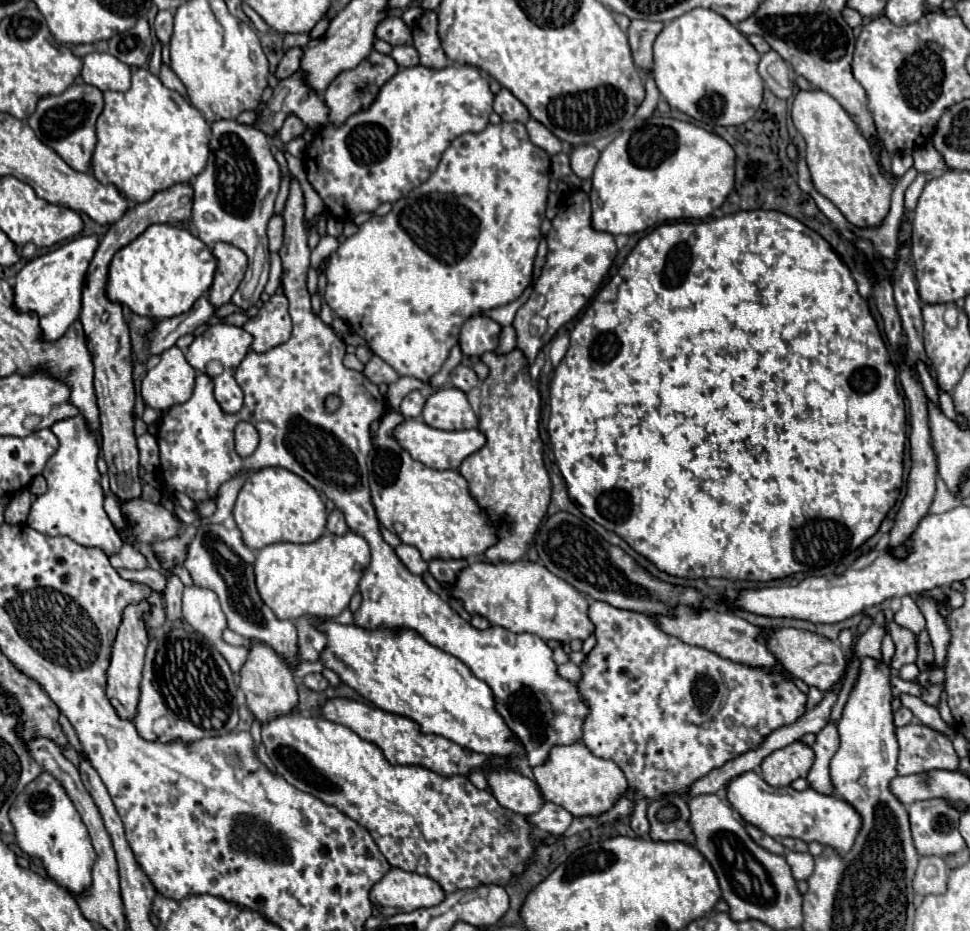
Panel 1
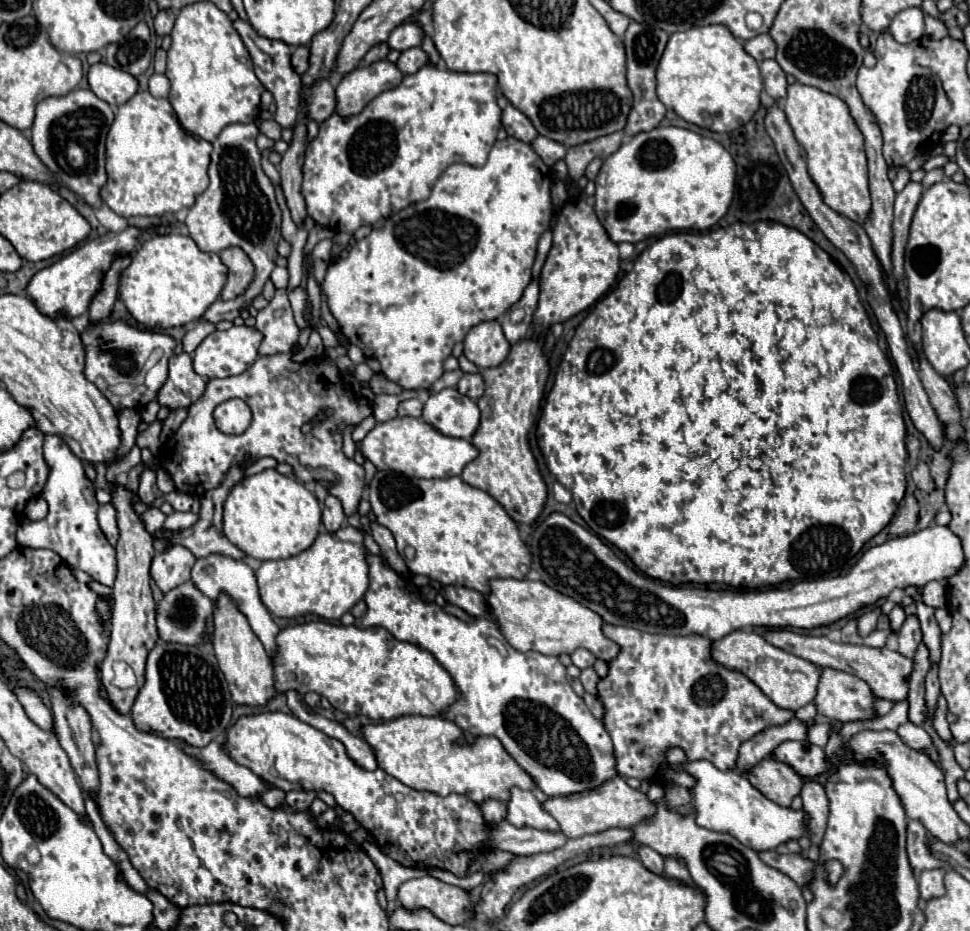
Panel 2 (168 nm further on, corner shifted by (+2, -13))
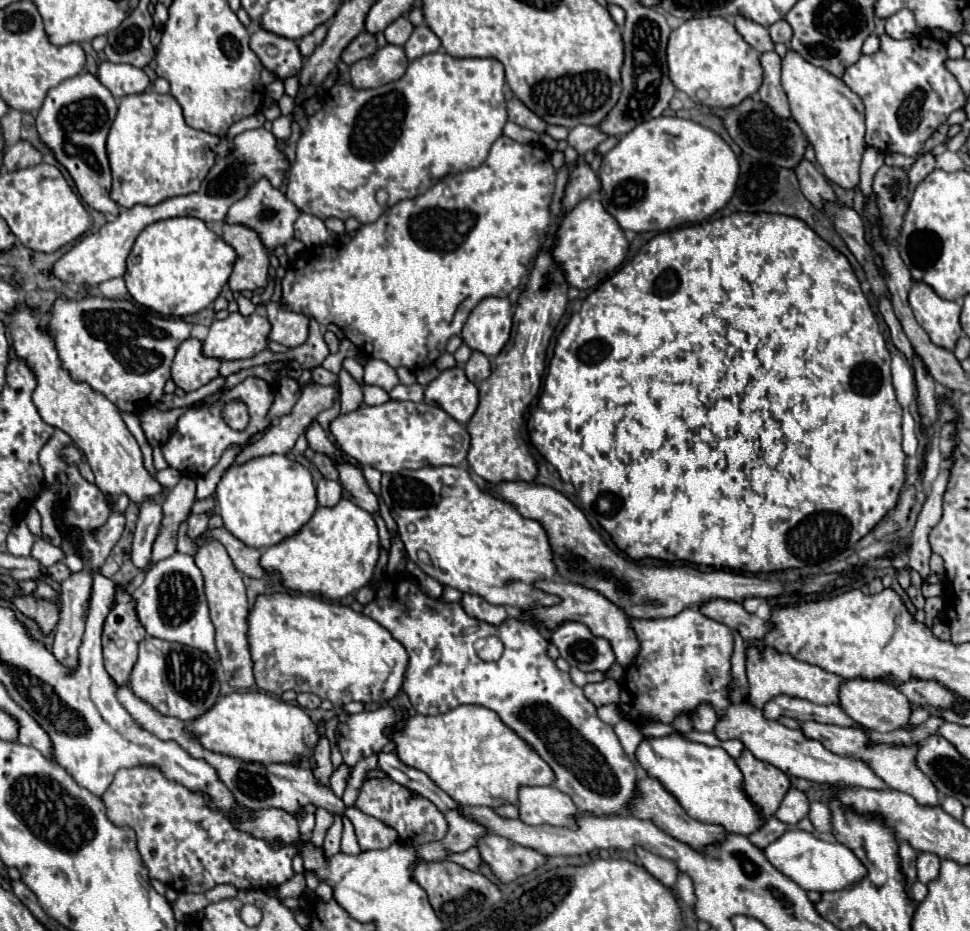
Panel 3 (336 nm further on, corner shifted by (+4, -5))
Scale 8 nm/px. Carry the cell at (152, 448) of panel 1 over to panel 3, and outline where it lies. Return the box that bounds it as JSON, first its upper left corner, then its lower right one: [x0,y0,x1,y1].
[131,500,163,568]

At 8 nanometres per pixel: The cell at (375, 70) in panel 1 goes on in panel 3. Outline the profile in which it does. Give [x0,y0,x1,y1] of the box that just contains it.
[349,44,409,88]

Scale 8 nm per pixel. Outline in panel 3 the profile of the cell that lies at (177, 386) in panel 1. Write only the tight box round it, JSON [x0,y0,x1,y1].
[171,338,219,392]

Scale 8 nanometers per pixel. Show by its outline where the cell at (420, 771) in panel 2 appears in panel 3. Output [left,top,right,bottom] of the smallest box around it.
[391,706,555,808]

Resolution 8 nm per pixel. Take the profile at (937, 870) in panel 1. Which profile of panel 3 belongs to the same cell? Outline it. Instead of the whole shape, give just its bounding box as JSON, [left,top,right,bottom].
[917,852,939,884]

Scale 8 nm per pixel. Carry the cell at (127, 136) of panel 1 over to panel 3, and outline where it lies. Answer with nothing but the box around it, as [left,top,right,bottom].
[107,90,221,208]

